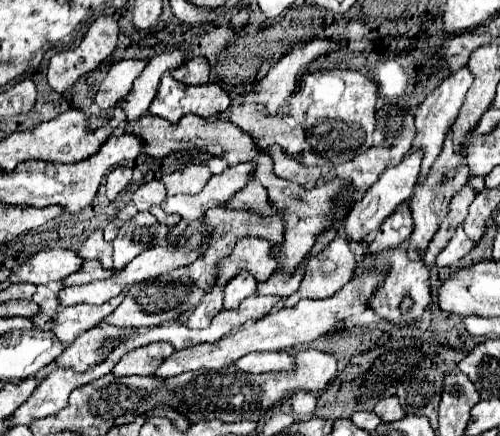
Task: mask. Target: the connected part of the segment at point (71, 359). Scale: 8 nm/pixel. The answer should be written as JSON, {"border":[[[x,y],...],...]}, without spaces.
{"border":[[[111,325],[93,327],[91,331],[83,333],[79,339],[75,339],[75,343],[71,343],[69,349],[65,349],[63,355],[59,355],[59,359],[55,359],[55,363],[43,367],[43,371],[39,371],[35,377],[45,379],[45,375],[49,375],[51,369],[55,369],[55,365],[71,367],[73,371],[87,371],[93,367],[93,363],[103,359],[103,355],[105,355],[105,351],[101,349],[103,341],[119,339],[119,337],[125,337],[125,333],[119,331],[117,327],[111,327]]]}

